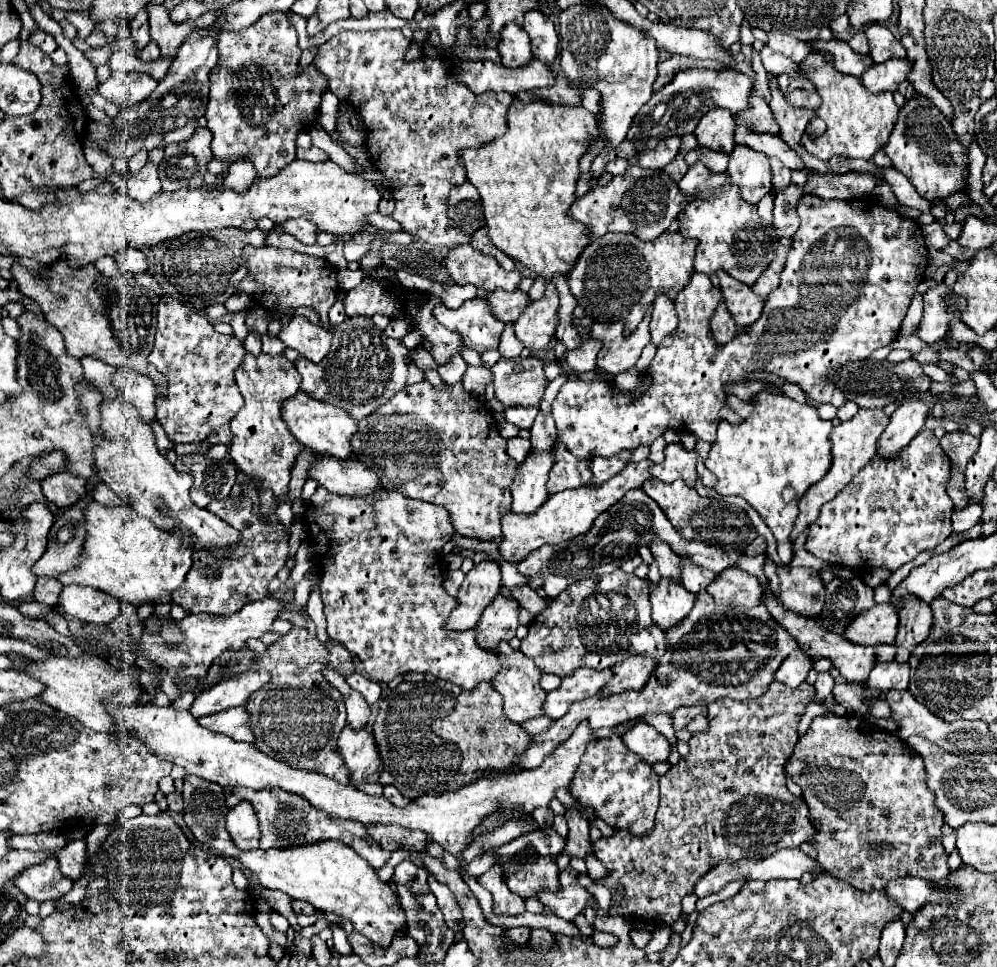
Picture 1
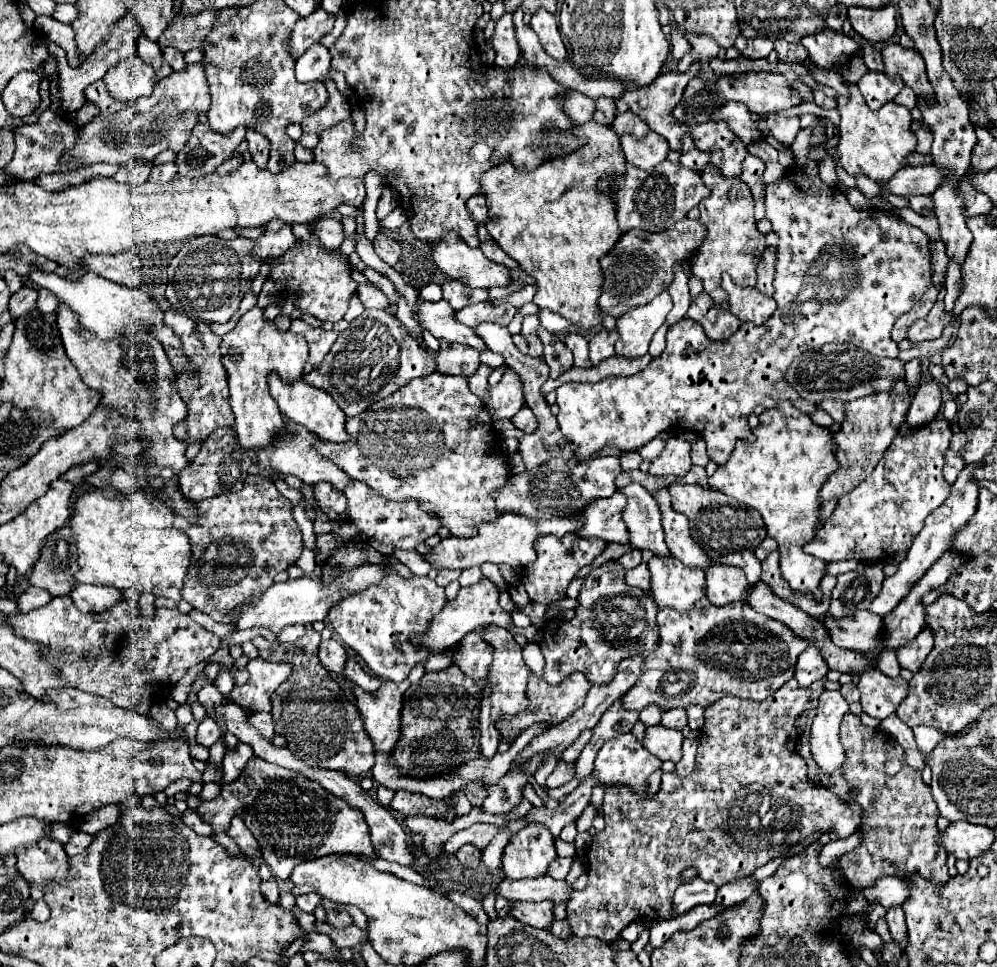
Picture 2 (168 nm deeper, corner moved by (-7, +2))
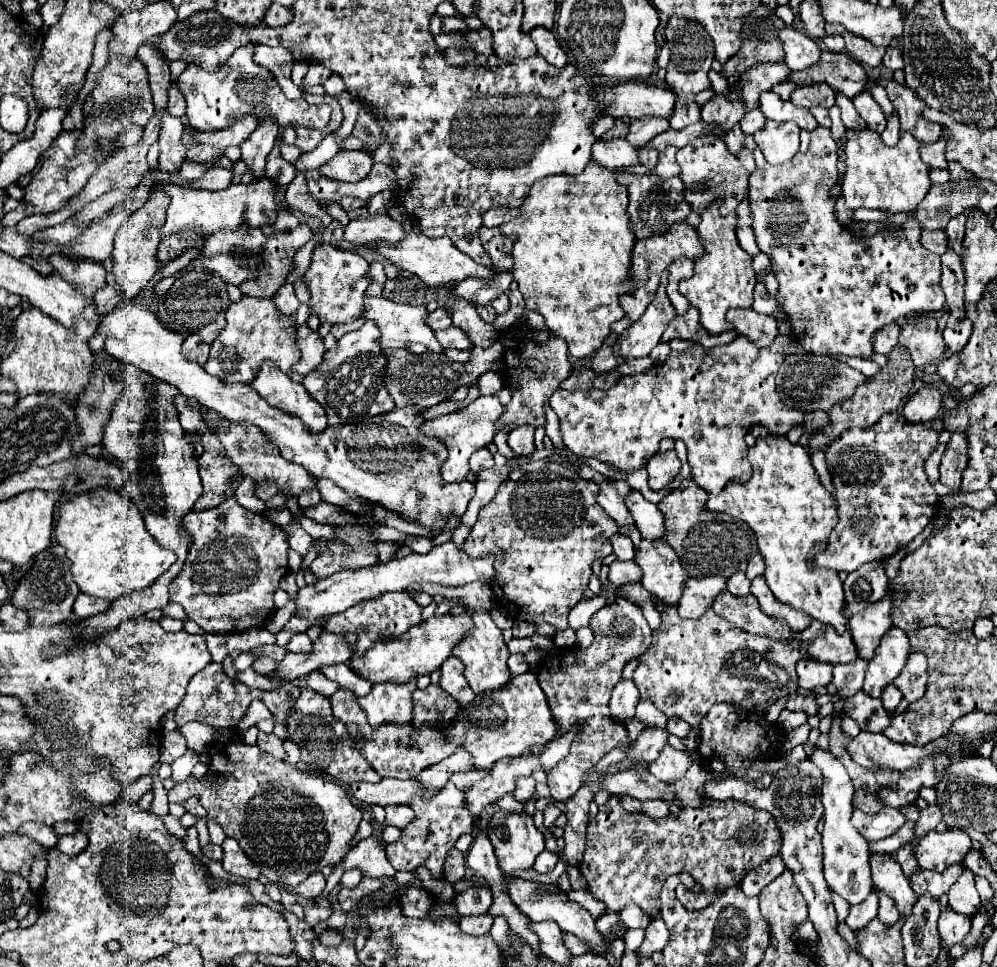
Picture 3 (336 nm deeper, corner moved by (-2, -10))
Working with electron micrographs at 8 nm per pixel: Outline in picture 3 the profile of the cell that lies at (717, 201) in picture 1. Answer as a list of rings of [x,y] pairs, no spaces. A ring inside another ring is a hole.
[[[720,201],[700,213],[702,221],[698,225],[698,235],[704,253],[694,259],[694,275],[678,285],[678,291],[688,299],[688,303],[700,311],[700,325],[712,335],[732,331],[732,325],[726,321],[726,311],[732,307],[750,307],[754,303],[752,291],[756,285],[752,257],[740,249],[736,239],[736,215],[720,217],[718,207]]]

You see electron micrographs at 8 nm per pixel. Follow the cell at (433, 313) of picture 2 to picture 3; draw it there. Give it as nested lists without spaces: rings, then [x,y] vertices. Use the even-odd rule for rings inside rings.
[[[366,297],[364,299],[364,313],[360,315],[366,321],[374,321],[380,329],[380,347],[406,347],[408,343],[422,343],[434,353],[442,353],[440,343],[434,337],[434,331],[426,325],[426,307],[414,307],[414,305],[400,305],[392,303],[382,297]]]

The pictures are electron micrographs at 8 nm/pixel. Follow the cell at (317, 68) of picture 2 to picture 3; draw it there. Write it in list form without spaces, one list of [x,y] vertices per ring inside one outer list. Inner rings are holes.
[[[310,65],[306,77],[304,77],[304,85],[306,87],[312,87],[312,85],[322,85],[328,77],[332,75],[330,69],[322,67],[322,65]]]

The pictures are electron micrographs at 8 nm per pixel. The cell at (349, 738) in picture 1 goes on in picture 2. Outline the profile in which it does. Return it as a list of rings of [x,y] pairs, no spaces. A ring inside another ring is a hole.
[[[409,680],[403,683],[387,681],[379,691],[365,693],[361,687],[355,689],[355,705],[361,713],[365,733],[373,741],[375,753],[391,753],[399,739],[399,711],[403,693],[409,687]],[[373,703],[373,705],[371,705]],[[371,715],[371,717],[363,717]]]

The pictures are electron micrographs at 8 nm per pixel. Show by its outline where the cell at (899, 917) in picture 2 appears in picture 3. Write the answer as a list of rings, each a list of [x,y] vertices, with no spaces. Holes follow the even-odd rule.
[[[878,893],[878,919],[884,925],[894,925],[900,919],[900,913],[898,913],[892,897],[884,897],[884,893]]]

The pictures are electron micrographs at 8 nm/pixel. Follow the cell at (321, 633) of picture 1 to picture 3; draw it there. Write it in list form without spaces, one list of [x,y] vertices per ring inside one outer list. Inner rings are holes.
[[[294,633],[292,639],[288,641],[286,649],[292,653],[308,653],[312,649],[312,641],[306,633]]]

